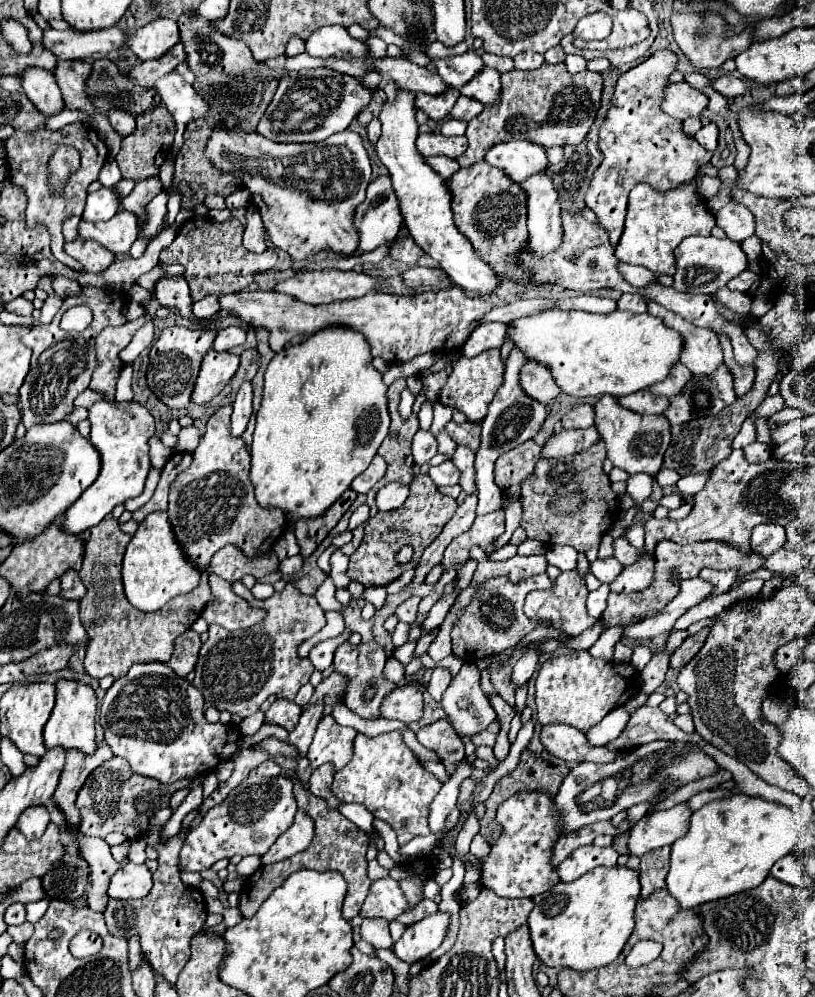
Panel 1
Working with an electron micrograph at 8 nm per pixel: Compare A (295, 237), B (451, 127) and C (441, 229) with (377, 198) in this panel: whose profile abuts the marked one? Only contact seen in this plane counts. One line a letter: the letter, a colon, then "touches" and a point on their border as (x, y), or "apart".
A: touches (353, 214)
B: apart
C: touches (396, 197)

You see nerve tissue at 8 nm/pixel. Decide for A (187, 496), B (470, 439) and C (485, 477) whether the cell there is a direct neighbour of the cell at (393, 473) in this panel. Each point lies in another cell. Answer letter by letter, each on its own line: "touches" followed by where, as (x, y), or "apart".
A: apart
B: apart
C: apart

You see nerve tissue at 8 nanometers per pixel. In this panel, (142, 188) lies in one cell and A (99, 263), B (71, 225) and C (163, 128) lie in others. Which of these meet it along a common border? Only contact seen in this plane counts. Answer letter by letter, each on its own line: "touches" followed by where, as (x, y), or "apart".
A: apart
B: apart
C: touches (145, 178)

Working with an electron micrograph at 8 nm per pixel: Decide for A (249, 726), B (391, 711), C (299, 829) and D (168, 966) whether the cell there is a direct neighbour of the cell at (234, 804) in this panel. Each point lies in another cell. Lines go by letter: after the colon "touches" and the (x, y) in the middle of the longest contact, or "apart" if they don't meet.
A: apart
B: apart
C: touches (282, 833)
D: touches (179, 852)

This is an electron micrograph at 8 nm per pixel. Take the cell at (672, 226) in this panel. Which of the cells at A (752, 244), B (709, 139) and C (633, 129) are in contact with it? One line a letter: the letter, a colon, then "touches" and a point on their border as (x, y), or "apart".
A: apart
B: apart
C: touches (655, 189)

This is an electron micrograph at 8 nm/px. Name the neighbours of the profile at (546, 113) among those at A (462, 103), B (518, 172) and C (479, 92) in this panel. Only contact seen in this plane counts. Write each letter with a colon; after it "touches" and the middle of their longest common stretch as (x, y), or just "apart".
A: touches (477, 114)
B: touches (516, 140)
C: touches (498, 95)

